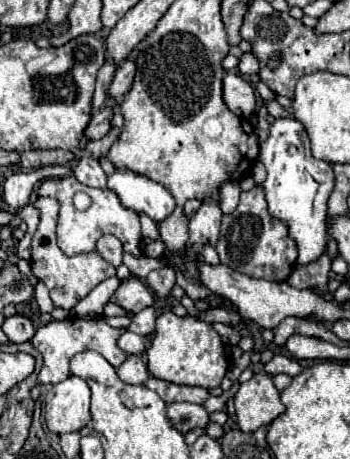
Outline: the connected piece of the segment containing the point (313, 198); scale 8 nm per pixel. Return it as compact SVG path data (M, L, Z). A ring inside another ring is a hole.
M280 118L270 126L270 136L260 144L258 160L266 166L268 176L262 184L268 212L288 226L288 236L298 246L298 264L310 264L326 252L328 242L328 196L334 190L332 164L316 160L310 152L310 140L296 118Z

